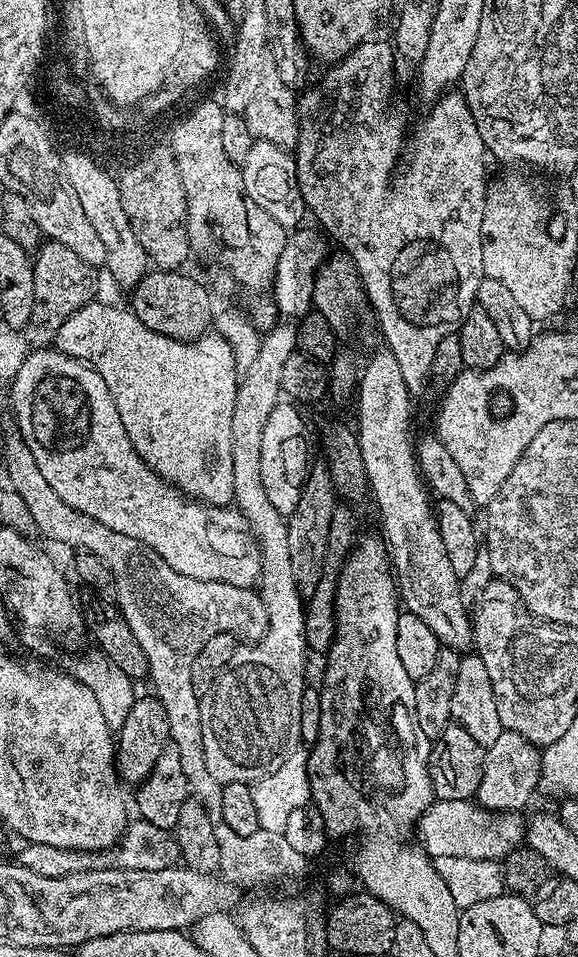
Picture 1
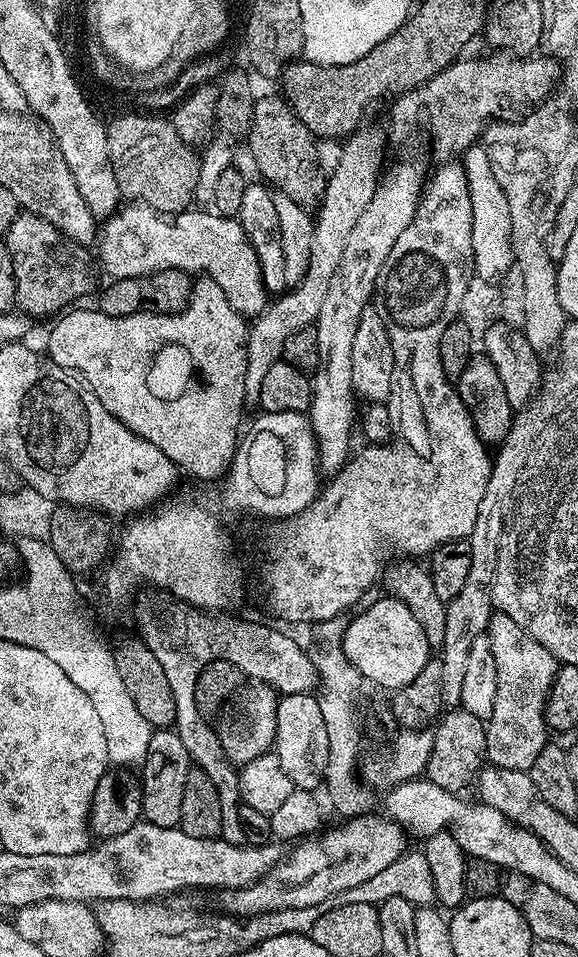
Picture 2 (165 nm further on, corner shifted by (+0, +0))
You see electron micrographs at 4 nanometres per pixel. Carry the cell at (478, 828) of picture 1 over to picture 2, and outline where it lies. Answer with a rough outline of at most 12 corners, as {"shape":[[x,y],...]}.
{"shape":[[372,814],[299,843],[219,907],[324,906],[386,870],[405,833]]}

